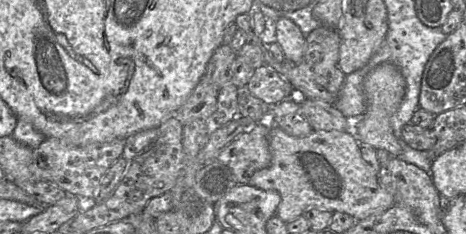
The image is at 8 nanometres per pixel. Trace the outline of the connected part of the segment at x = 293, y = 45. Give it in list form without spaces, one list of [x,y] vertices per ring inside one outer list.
[[[288,18],[275,21],[276,41],[280,45],[285,59],[291,63],[299,63],[305,52],[306,36],[300,28]]]

